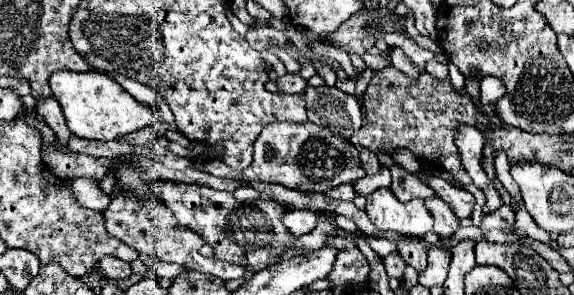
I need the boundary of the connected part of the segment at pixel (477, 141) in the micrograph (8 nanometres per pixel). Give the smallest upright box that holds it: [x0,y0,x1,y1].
[454,124,502,212]

